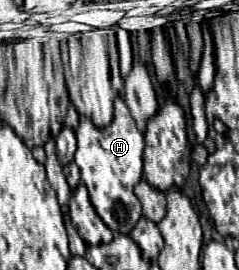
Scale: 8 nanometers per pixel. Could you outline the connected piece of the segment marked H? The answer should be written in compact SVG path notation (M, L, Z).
M118 96L114 102L114 120L106 128L96 128L88 118L80 118L80 126L76 130L78 148L74 154L74 162L80 168L81 181L90 192L90 200L102 218L102 222L120 234L130 234L136 222L142 218L142 206L134 196L134 186L142 178L142 152L144 152L144 136L136 128L124 100Z

